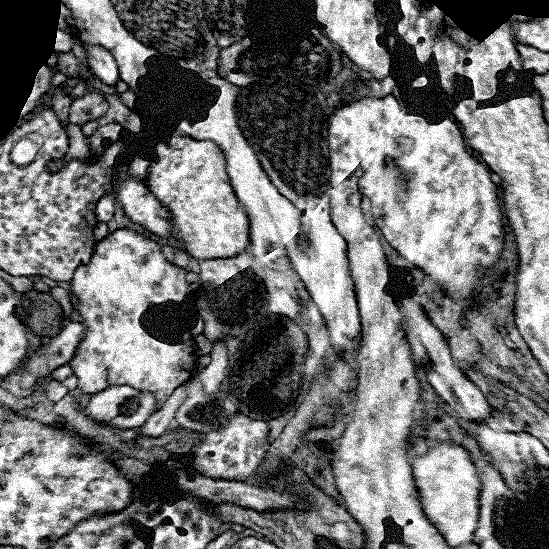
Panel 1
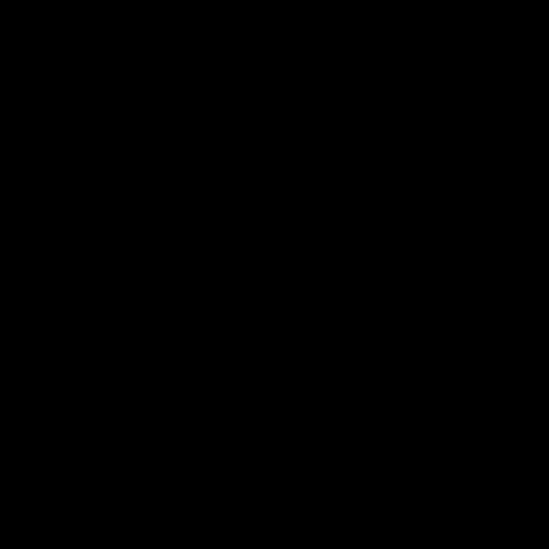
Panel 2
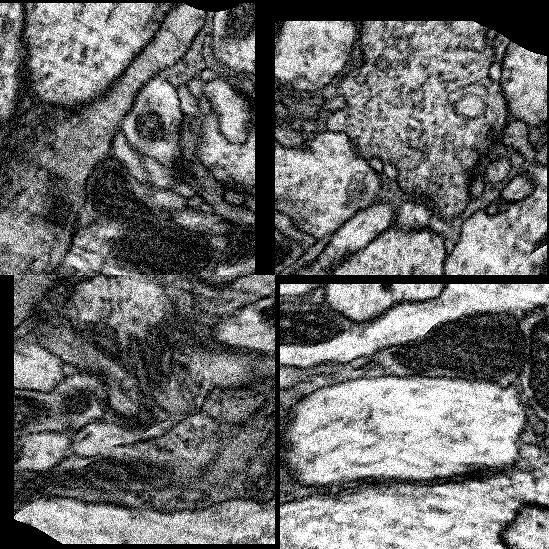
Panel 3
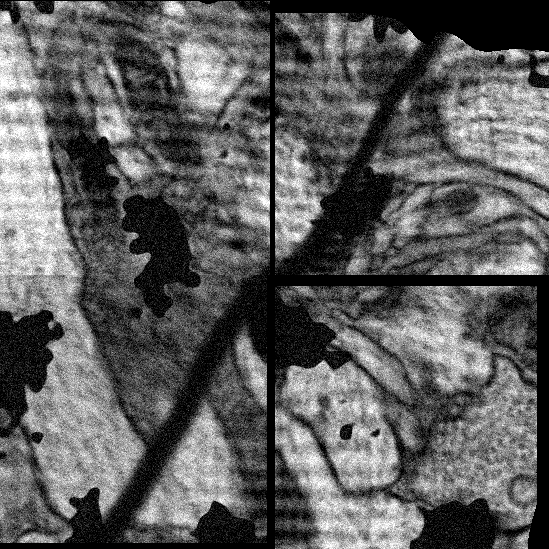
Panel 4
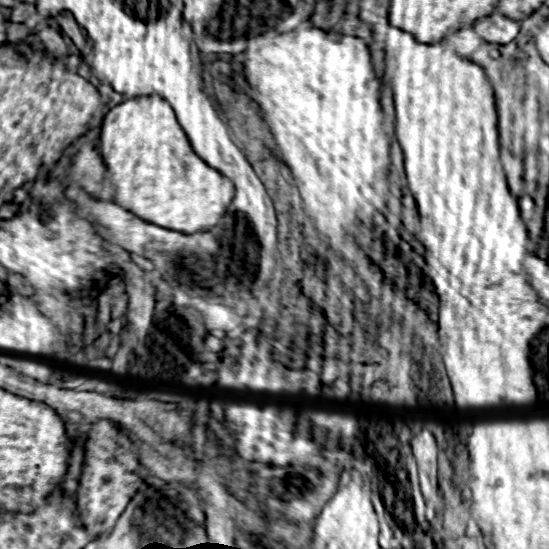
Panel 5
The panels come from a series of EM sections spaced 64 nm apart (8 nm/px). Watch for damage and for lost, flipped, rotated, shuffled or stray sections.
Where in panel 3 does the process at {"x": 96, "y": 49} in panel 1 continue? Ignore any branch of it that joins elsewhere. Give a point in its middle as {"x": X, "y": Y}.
{"x": 521, "y": 186}

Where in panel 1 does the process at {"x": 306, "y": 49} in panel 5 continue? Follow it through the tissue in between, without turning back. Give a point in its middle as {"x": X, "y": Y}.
{"x": 432, "y": 196}

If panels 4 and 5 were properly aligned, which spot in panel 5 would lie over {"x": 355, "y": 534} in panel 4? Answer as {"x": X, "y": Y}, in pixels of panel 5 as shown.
{"x": 156, "y": 57}

